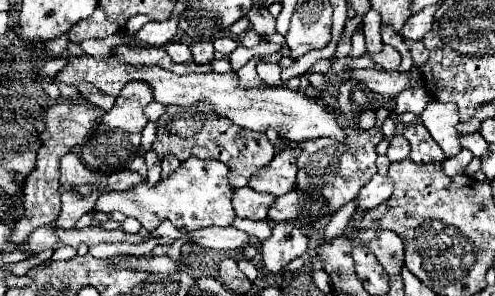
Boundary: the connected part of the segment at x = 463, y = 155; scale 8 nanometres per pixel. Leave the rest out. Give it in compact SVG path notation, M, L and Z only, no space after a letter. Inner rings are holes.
M464 148L456 158L450 158L450 160L444 160L444 162L442 162L442 172L444 172L446 176L464 174L464 172L466 172L466 166L470 164L472 158L474 158L474 154Z

